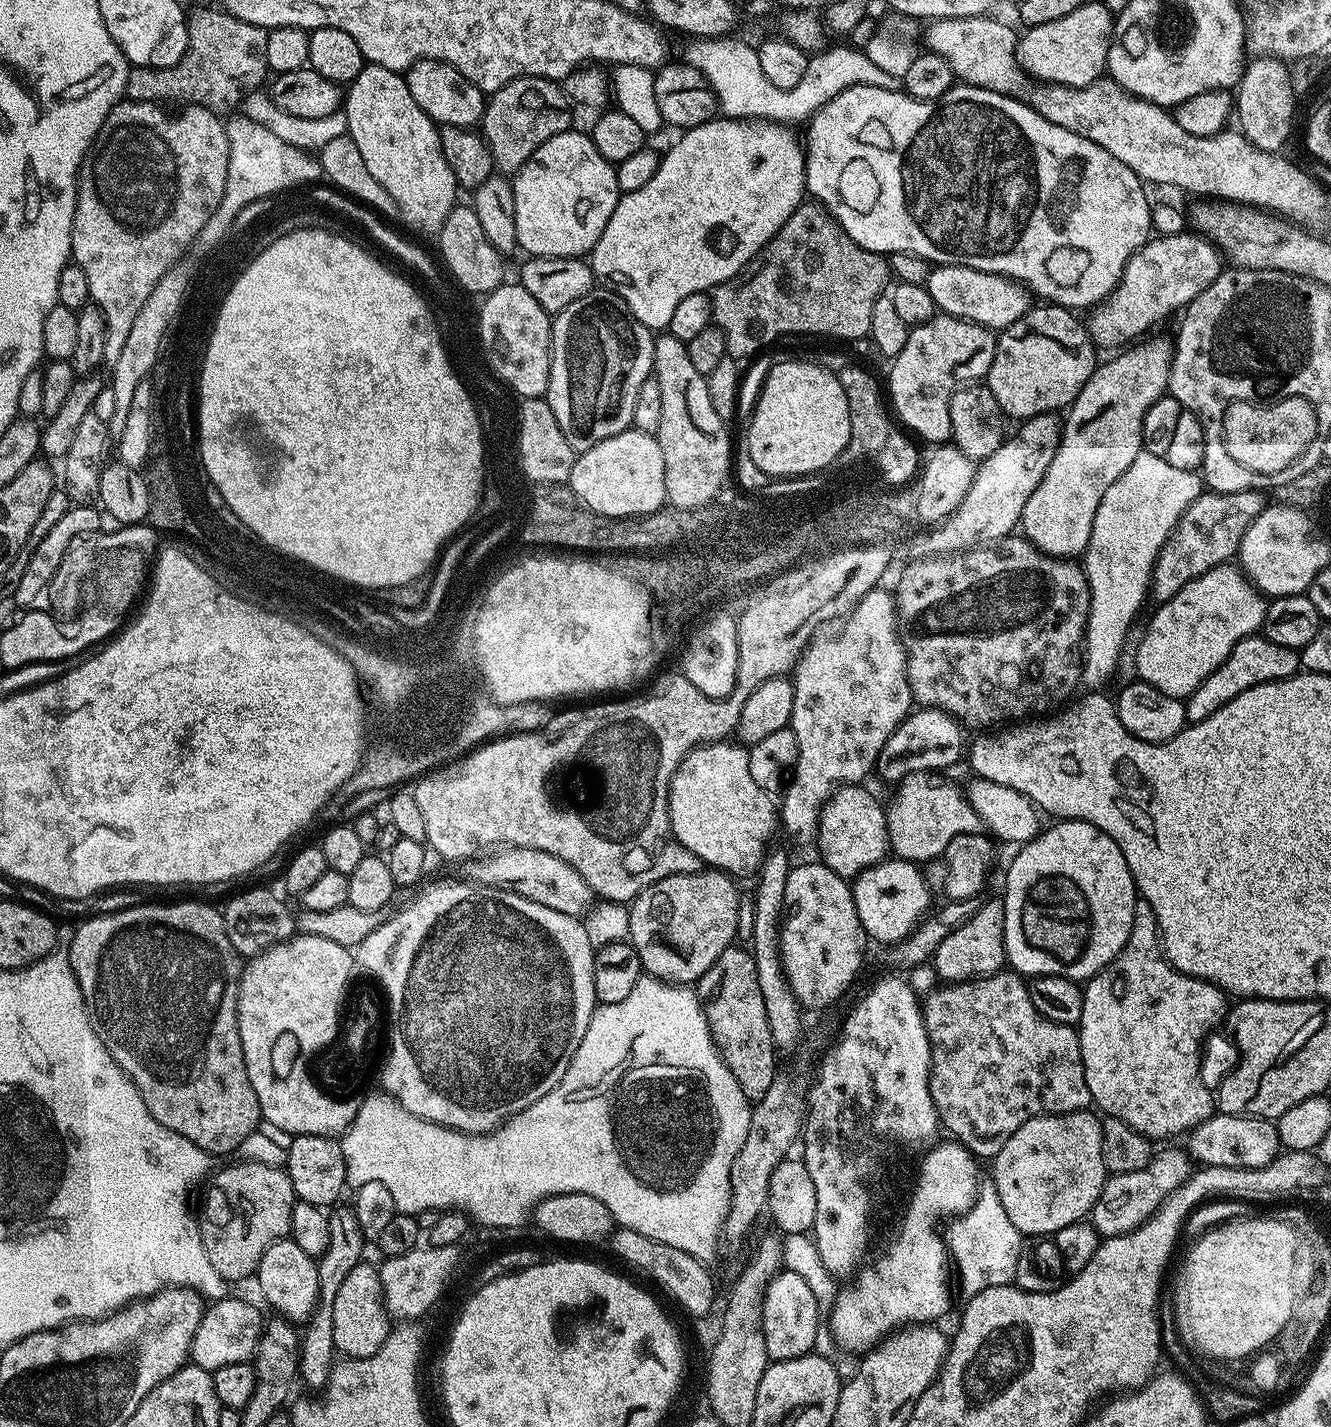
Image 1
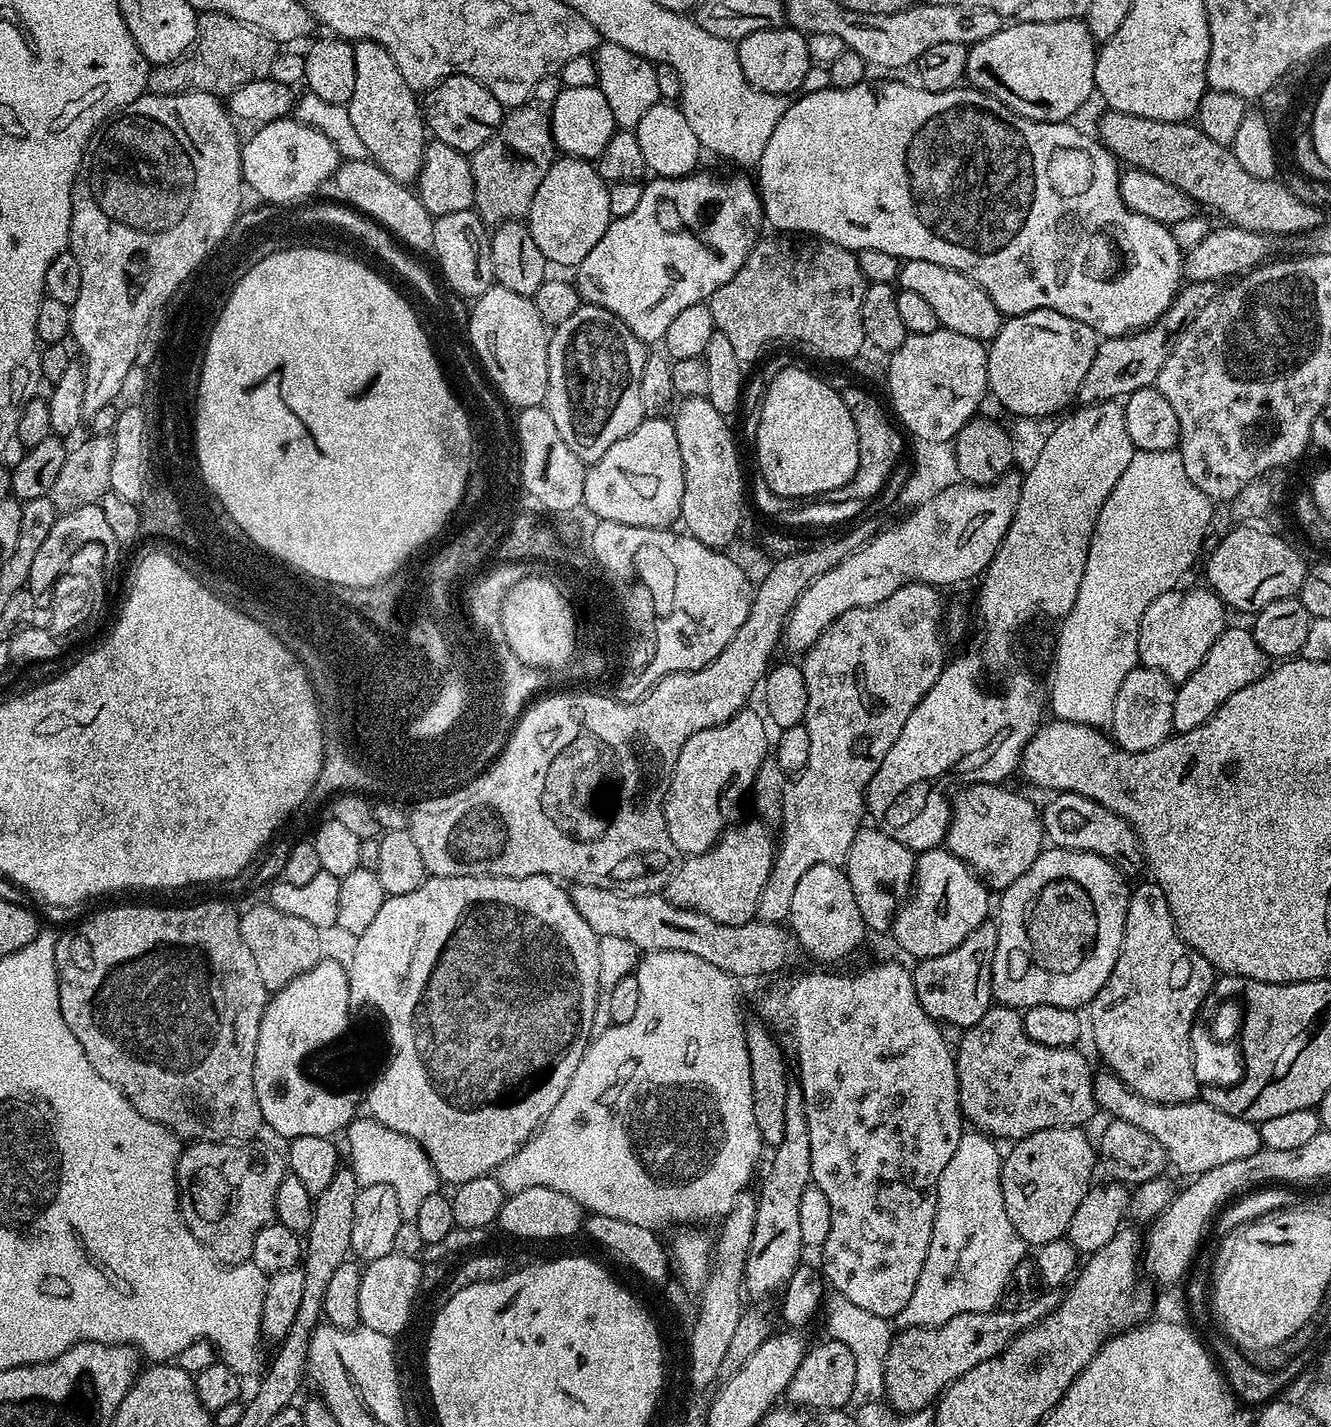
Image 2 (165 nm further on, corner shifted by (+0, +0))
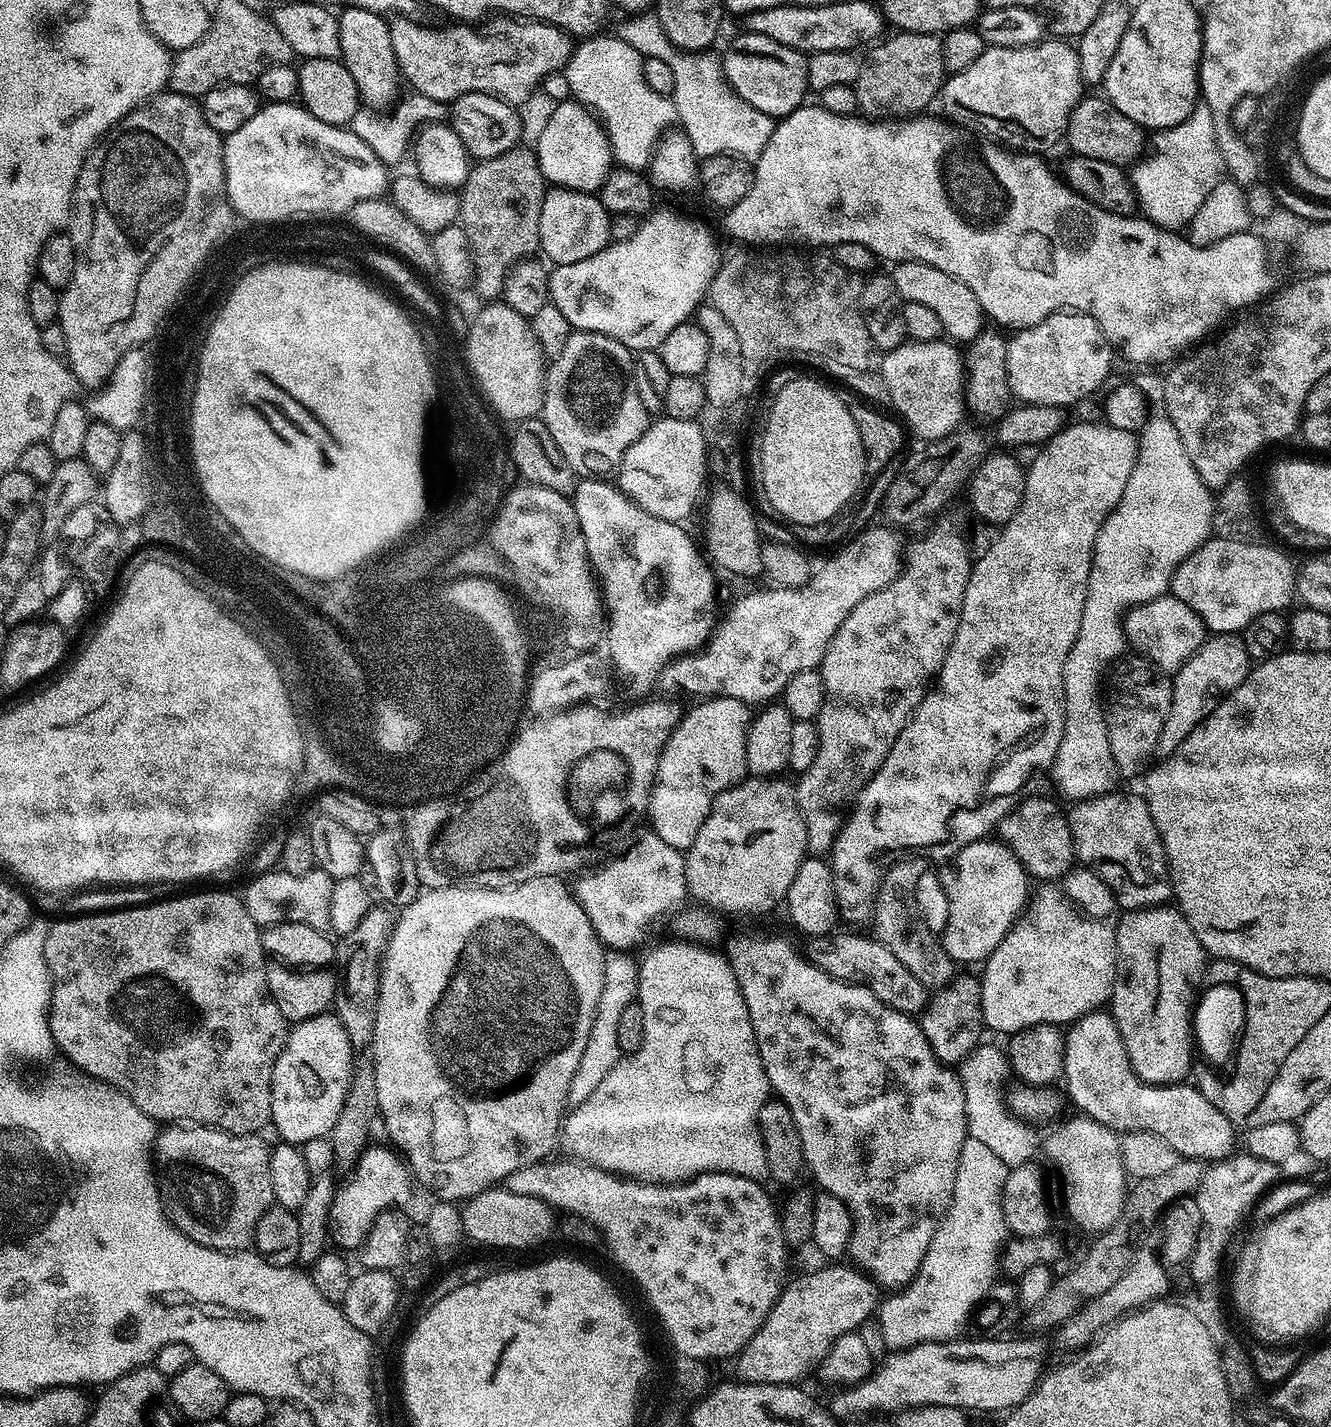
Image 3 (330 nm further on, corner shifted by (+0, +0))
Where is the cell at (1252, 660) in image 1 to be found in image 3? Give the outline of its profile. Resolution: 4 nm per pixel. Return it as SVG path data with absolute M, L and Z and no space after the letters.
M1217 632L1209 635L1202 646L1171 677L1172 697L1170 714L1162 726L1162 734L1156 743L1156 752L1161 757L1169 756L1198 726L1236 689L1250 671L1248 651L1244 645L1243 635L1235 632Z

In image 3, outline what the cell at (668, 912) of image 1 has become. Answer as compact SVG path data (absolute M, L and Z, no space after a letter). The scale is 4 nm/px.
M745 778L733 788L727 788L725 792L720 792L712 804L710 814L706 822L698 830L698 838L686 850L684 858L684 869L686 870L686 882L688 883L688 896L696 899L697 905L711 910L713 913L721 914L725 912L728 916L760 916L763 912L772 912L776 907L783 905L788 899L790 882L794 882L794 874L798 874L800 865L806 859L808 852L808 835L804 825L804 816L800 812L800 807L796 801L796 790L791 783L787 784L784 778Z

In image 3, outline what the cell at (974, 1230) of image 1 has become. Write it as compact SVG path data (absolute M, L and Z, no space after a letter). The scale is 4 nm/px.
M969 1136L962 1142L962 1150L958 1154L958 1170L954 1178L954 1194L946 1214L940 1220L938 1230L930 1242L930 1250L926 1250L926 1258L922 1258L922 1266L918 1274L907 1288L899 1289L888 1301L878 1308L878 1331L884 1339L885 1349L892 1352L903 1352L905 1348L913 1348L926 1342L946 1342L957 1339L960 1332L973 1319L978 1306L982 1305L989 1295L992 1283L996 1280L996 1272L1002 1268L1002 1253L1010 1239L1008 1223L1002 1210L1004 1187L1010 1169L1003 1164L1001 1158L977 1138Z

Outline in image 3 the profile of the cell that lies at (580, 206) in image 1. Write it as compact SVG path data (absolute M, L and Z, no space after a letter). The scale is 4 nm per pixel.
M552 186L544 194L538 234L539 251L545 252L543 255L553 265L582 262L582 258L598 254L598 250L602 250L610 242L610 214L602 206L599 195Z

